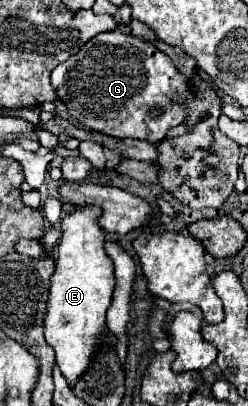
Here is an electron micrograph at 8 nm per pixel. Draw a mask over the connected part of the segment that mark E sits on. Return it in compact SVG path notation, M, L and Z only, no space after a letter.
M76 208L62 218L62 242L44 318L46 342L54 348L56 364L68 378L68 384L74 384L90 364L94 348L106 330L106 310L116 284L112 262L104 250L104 232L96 222L98 216L100 210L96 208Z

